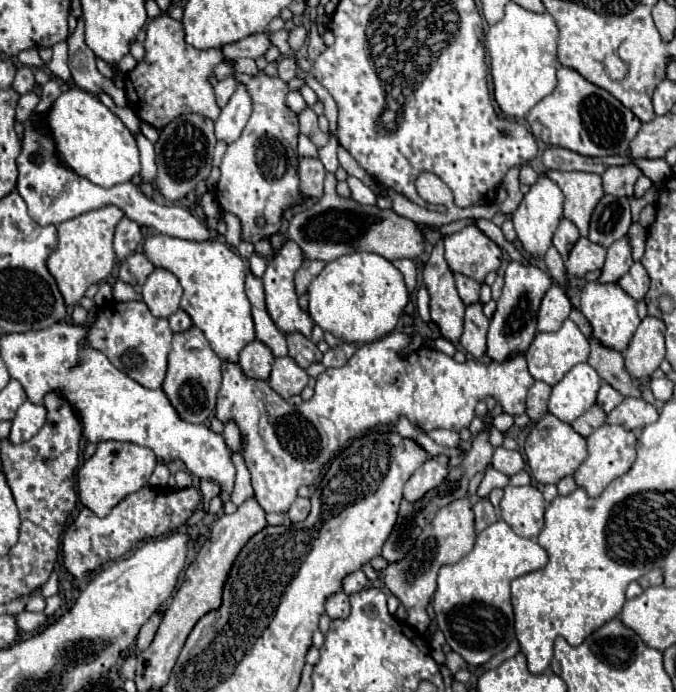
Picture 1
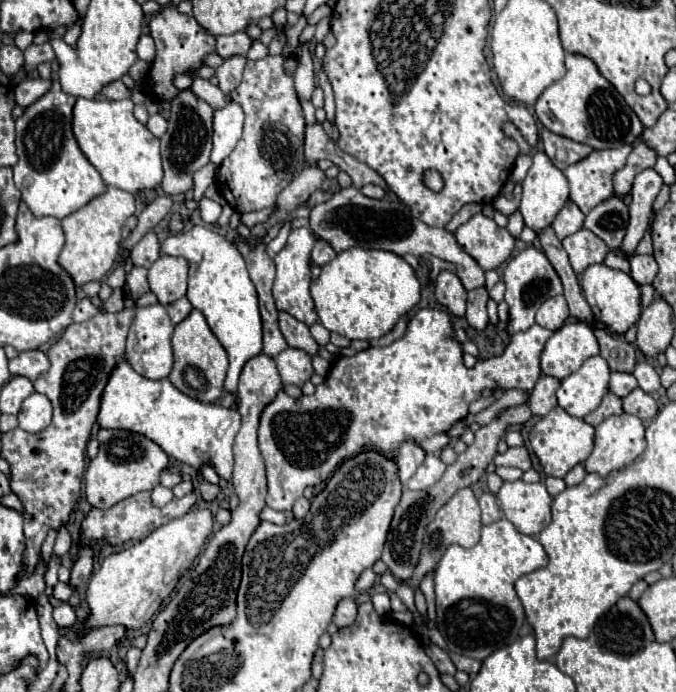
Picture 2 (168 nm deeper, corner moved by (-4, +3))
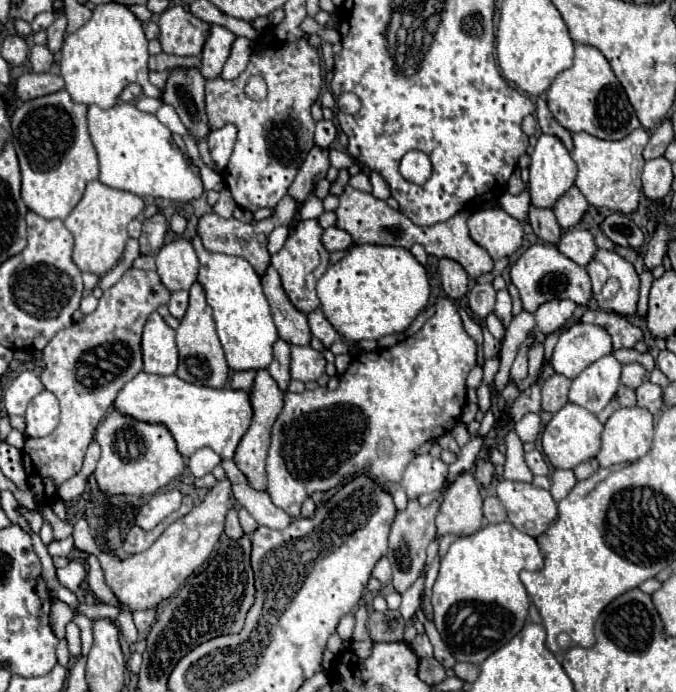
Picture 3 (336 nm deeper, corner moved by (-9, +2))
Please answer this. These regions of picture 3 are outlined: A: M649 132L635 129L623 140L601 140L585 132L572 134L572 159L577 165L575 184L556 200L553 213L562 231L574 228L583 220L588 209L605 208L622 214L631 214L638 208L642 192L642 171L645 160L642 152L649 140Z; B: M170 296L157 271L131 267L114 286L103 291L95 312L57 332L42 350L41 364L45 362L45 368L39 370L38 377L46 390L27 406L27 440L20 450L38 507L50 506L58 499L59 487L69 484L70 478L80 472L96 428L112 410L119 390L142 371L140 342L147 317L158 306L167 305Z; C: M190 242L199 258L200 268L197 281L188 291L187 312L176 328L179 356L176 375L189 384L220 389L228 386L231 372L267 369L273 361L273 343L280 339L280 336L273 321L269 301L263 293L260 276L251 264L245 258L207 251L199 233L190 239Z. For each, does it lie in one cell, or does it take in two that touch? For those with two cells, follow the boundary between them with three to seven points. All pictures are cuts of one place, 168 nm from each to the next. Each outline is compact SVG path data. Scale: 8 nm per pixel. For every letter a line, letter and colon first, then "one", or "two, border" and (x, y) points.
A: two, border (574, 184), (583, 196), (591, 207)
B: two, border (46, 390), (50, 391), (58, 402), (59, 421), (51, 433), (27, 437)
C: two, border (198, 281), (205, 301), (211, 308), (218, 340), (224, 352), (226, 364), (231, 371)

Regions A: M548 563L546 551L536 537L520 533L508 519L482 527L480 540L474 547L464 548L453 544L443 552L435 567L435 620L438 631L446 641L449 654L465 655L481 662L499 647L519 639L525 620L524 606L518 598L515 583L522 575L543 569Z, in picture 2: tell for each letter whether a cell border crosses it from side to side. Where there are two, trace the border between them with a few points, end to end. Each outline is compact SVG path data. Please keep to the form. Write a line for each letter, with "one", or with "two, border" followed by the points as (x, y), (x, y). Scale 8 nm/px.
A: one

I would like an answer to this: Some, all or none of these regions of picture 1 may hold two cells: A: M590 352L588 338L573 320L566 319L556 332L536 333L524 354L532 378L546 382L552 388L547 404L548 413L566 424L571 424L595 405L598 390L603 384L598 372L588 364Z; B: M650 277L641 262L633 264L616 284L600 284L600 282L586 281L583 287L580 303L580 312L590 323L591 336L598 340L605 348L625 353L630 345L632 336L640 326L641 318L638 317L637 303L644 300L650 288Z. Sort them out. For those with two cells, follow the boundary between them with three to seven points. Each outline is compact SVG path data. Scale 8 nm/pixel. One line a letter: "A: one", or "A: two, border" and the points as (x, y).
A: two, border (587, 361), (574, 365), (556, 383), (550, 386)
B: two, border (618, 283), (627, 293), (636, 303)

